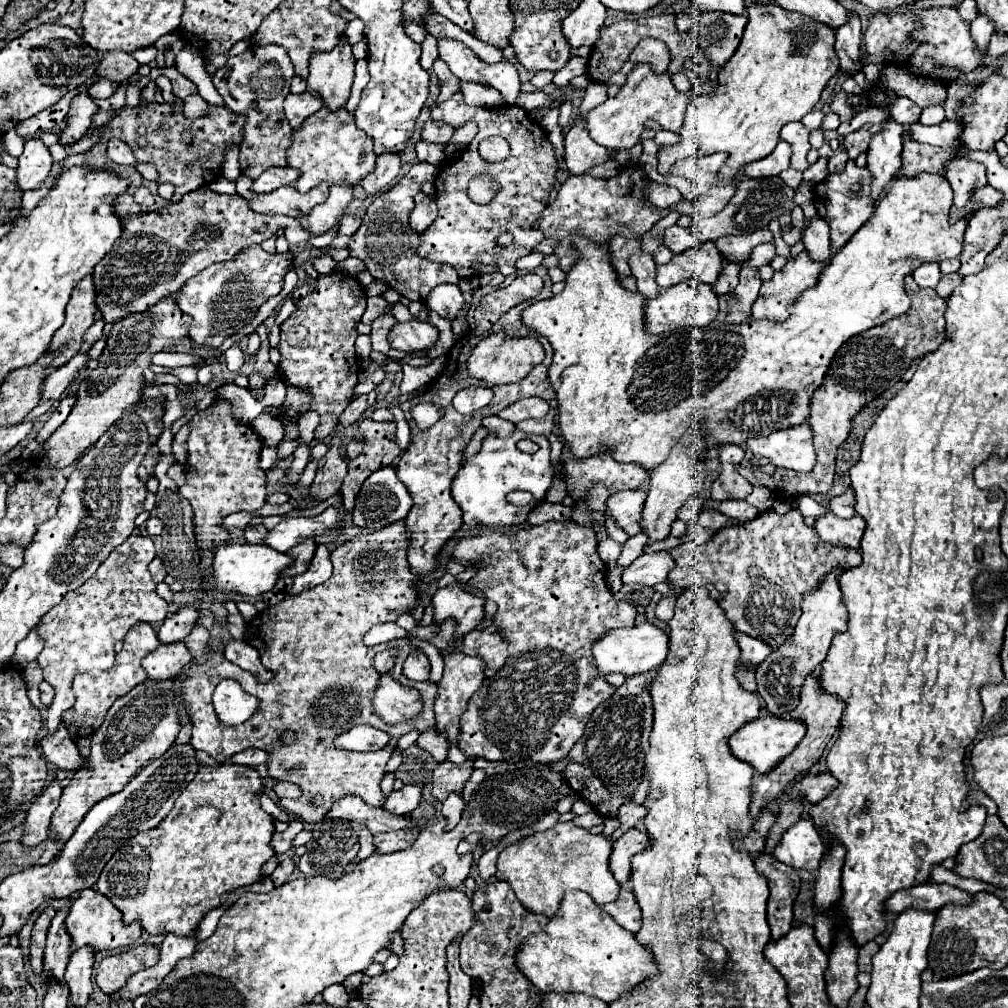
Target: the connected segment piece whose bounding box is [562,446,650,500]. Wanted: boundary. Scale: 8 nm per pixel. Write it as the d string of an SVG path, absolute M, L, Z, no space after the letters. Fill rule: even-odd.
M564 446L564 450L562 450L562 466L564 466L564 474L566 474L568 494L574 500L586 500L588 490L594 484L604 484L608 488L608 494L616 494L616 492L622 492L622 490L640 488L650 478L648 468L644 468L640 464L634 464L634 462L628 462L628 464L616 462L610 452L600 452L600 454L588 456L588 458L576 458L574 454L570 454L568 446Z

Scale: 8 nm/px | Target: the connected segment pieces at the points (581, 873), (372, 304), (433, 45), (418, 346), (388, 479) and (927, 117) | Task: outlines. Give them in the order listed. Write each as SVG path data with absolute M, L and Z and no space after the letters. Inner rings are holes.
M558 822L546 832L536 832L506 846L496 862L498 880L512 884L516 898L524 908L548 918L556 916L556 910L566 890L584 890L600 906L612 902L620 894L620 884L608 868L612 854L612 842L602 834L592 836L588 830L574 826L572 822Z
M382 296L368 298L368 306L366 306L366 312L364 312L364 316L362 316L362 322L364 322L364 324L370 324L374 318L378 318L380 314L386 312L386 306L388 306L388 302L386 302Z
M426 36L422 42L422 56L420 56L420 66L424 70L430 70L434 60L438 58L438 40L434 36Z
M410 320L404 324L398 322L388 334L390 346L404 352L428 350L436 344L436 340L438 340L438 330L430 322L420 322L420 320Z
M386 466L364 480L356 496L352 522L356 526L380 530L400 518L406 518L410 508L412 498L398 480L396 468Z
M924 108L920 122L924 122L924 126L934 126L936 122L942 122L944 116L944 108Z

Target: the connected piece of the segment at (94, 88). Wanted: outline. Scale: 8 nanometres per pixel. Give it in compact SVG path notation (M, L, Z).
M102 78L102 80L98 80L96 84L90 86L88 94L90 94L92 98L110 98L116 90L118 90L118 82L112 82L112 80L108 80L108 78Z

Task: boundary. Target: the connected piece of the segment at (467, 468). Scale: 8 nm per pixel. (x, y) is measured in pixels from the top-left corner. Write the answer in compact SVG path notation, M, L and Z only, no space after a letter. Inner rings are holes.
M516 430L510 438L494 438L486 436L482 442L482 450L464 462L460 472L456 474L452 482L452 498L458 502L458 506L464 512L464 522L470 528L476 526L514 526L526 522L526 516L532 508L536 508L540 502L544 502L544 496L548 488L552 486L552 468L550 468L550 442L546 436L536 434L524 434ZM522 438L534 440L540 450L536 454L524 454L516 448L516 442ZM512 490L528 490L532 492L534 500L526 506L514 506L506 500L506 496Z

